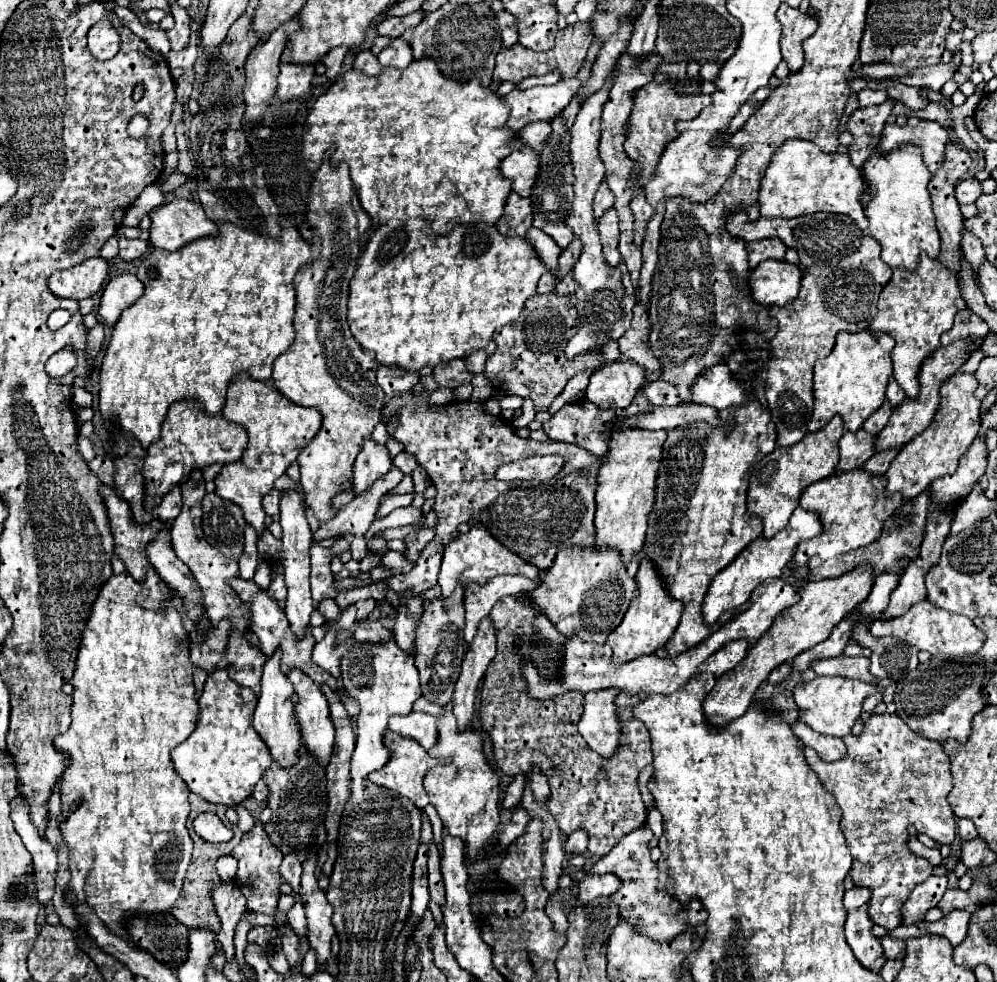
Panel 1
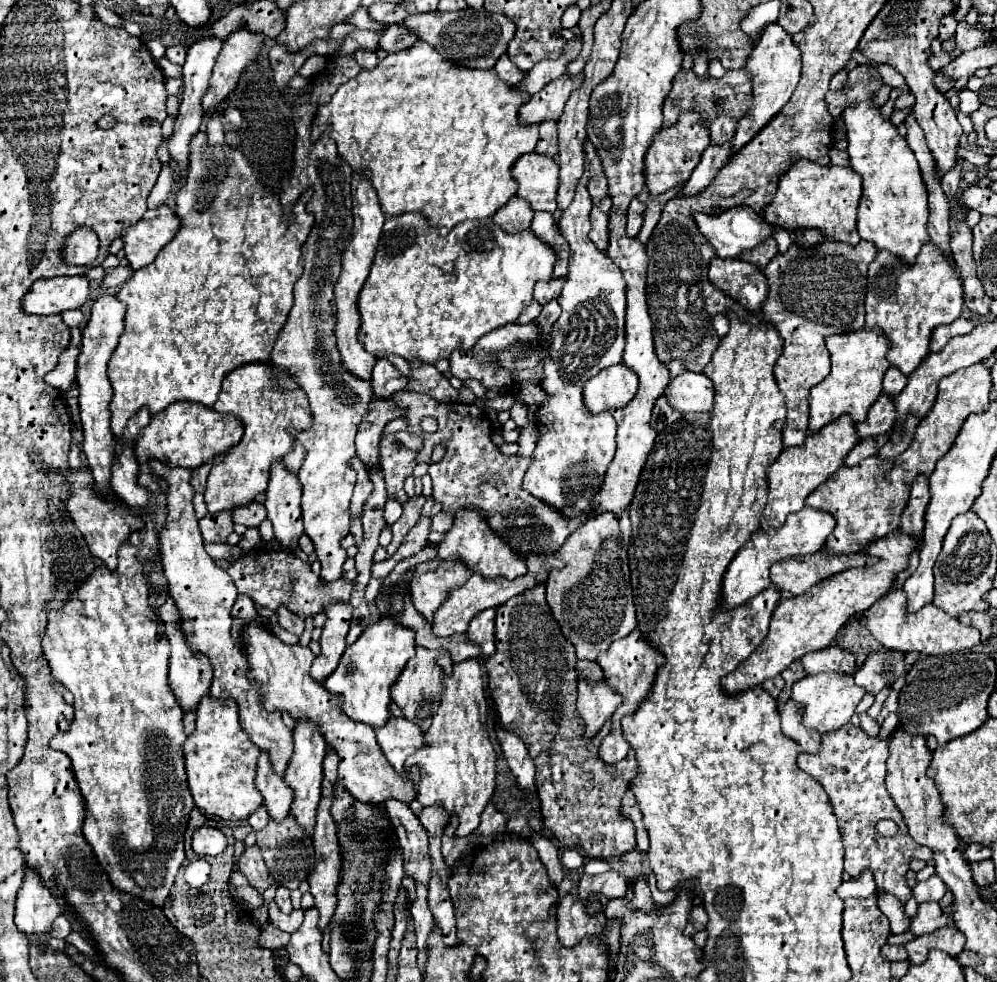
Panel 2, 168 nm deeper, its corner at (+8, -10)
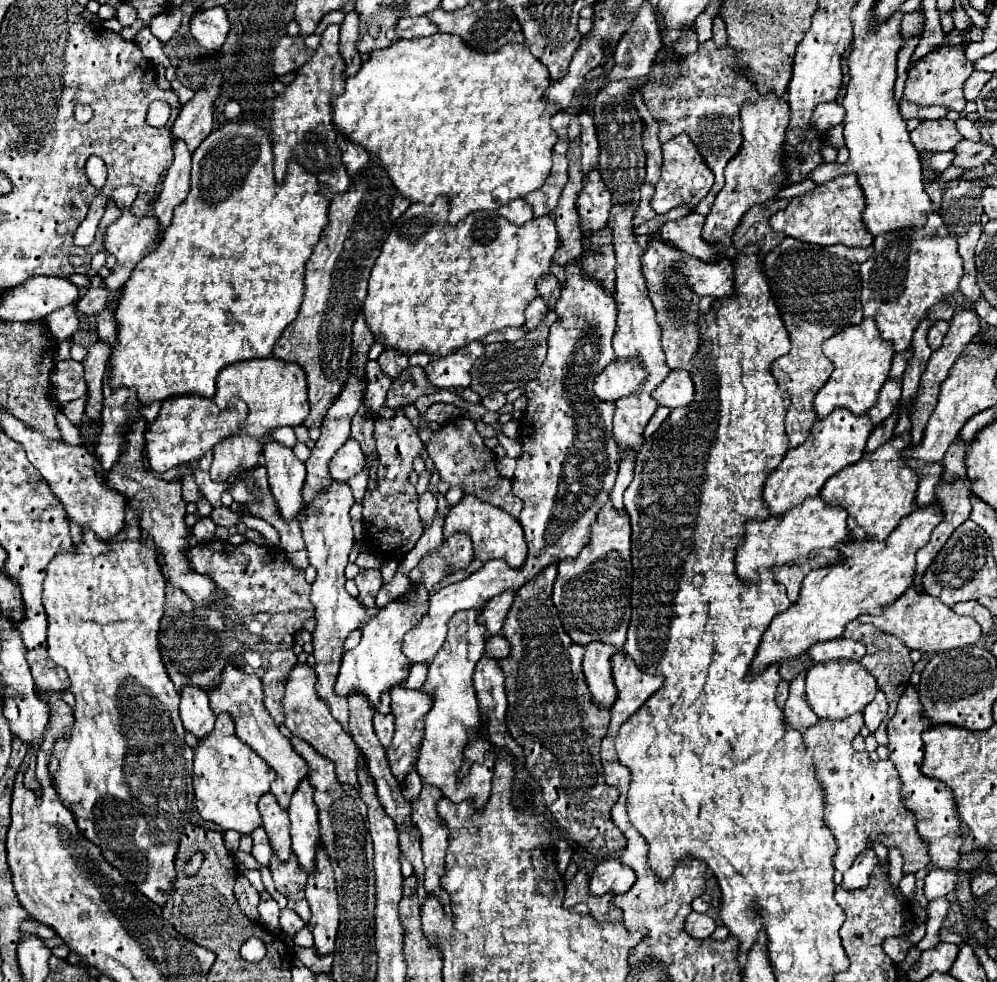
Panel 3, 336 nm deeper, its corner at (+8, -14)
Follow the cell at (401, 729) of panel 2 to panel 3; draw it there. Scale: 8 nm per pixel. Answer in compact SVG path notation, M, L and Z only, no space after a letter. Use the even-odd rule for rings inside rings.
M375 711L373 725L375 725L375 733L377 733L381 745L389 747L391 745L391 735L395 731L395 719L393 719L393 715L391 713L389 715L381 715L381 713Z

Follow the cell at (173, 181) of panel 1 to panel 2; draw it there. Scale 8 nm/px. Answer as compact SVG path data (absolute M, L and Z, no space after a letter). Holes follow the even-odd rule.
M167 205L147 209L135 227L127 227L127 231L123 231L125 255L131 269L153 263L157 253L177 235L179 227L181 219Z

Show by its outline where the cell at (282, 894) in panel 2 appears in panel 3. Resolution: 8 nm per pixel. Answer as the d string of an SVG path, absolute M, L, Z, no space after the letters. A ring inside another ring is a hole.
M281 909L281 921L279 921L279 927L283 933L287 933L289 937L295 937L297 931L301 931L305 927L305 921L293 911L293 909Z

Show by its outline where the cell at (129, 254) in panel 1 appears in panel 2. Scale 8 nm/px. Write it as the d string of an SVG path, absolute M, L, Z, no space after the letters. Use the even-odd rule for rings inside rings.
M113 267L113 269L105 269L105 279L103 279L103 287L119 287L123 285L129 277L131 277L131 267Z

